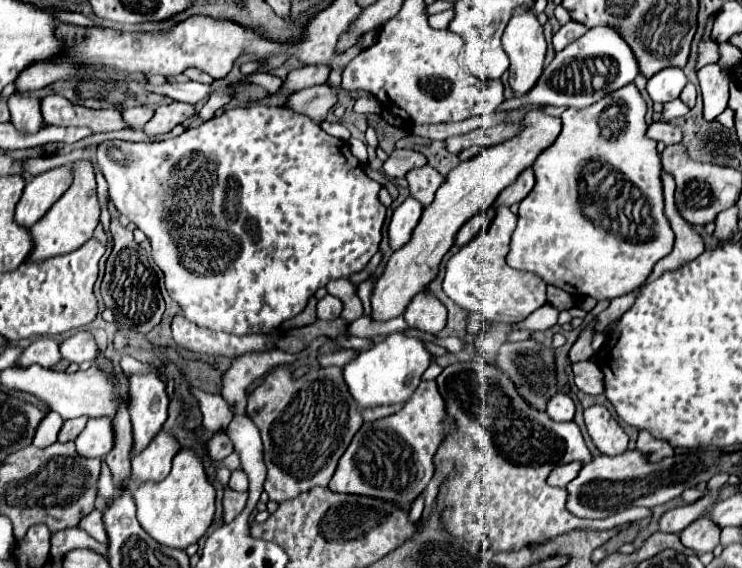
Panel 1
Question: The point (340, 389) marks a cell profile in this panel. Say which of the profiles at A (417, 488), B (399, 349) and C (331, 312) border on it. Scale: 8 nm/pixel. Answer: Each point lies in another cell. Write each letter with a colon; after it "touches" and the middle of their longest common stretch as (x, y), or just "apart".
A: touches (342, 454)
B: touches (349, 390)
C: apart

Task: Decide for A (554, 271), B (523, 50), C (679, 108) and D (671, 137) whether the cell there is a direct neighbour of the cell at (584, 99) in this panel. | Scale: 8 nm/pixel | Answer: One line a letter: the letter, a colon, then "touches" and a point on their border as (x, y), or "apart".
A: touches (600, 99)
B: touches (533, 86)
C: apart
D: apart

